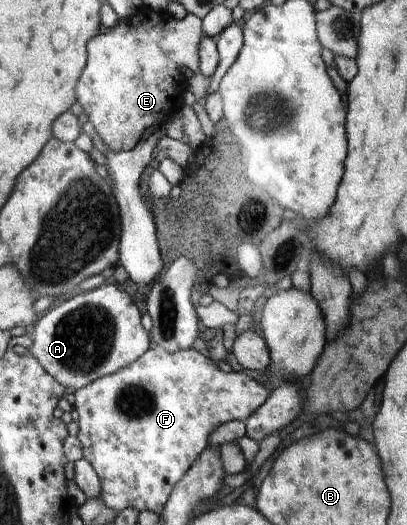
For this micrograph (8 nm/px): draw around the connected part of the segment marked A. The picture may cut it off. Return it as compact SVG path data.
M102 284L87 292L80 291L76 296L66 298L57 307L39 315L32 329L30 353L60 385L77 390L102 376L133 364L149 350L149 333L142 327L140 319L138 307L126 292L120 291L114 285Z

